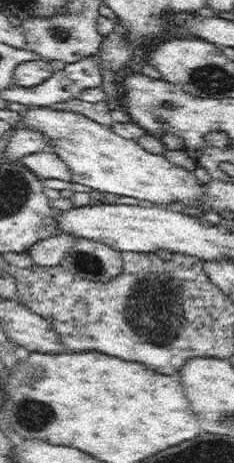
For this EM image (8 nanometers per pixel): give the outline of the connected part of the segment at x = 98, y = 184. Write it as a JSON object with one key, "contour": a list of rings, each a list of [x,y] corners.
{"contour":[[[33,106],[19,113],[24,127],[38,130],[48,138],[54,152],[69,167],[71,182],[80,183],[86,190],[136,197],[161,207],[178,202],[192,205],[204,197],[206,187],[198,183],[194,171],[168,162],[164,155],[146,151],[137,140],[120,137],[110,126],[79,113],[51,107]]]}

